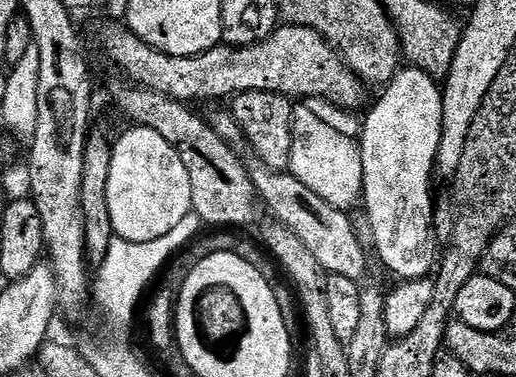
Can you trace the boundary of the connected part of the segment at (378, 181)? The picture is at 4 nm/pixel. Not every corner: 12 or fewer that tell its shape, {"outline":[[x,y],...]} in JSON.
{"outline":[[418,67],[359,134],[363,208],[401,281],[434,270],[443,97]]}

